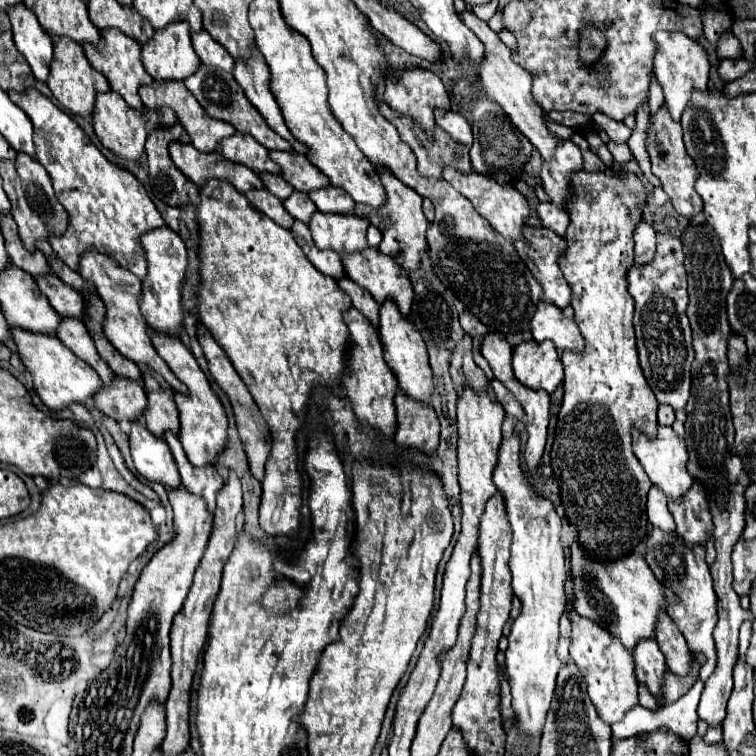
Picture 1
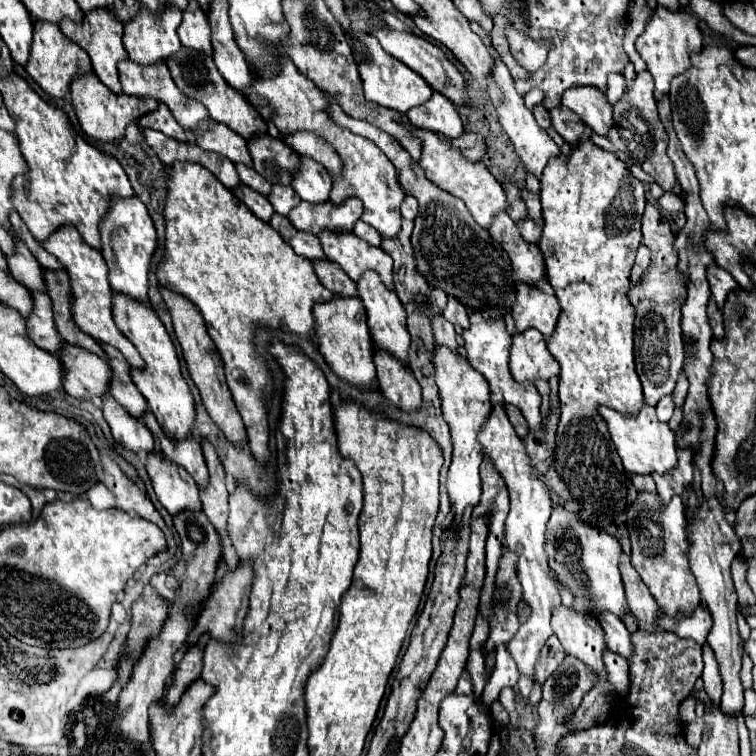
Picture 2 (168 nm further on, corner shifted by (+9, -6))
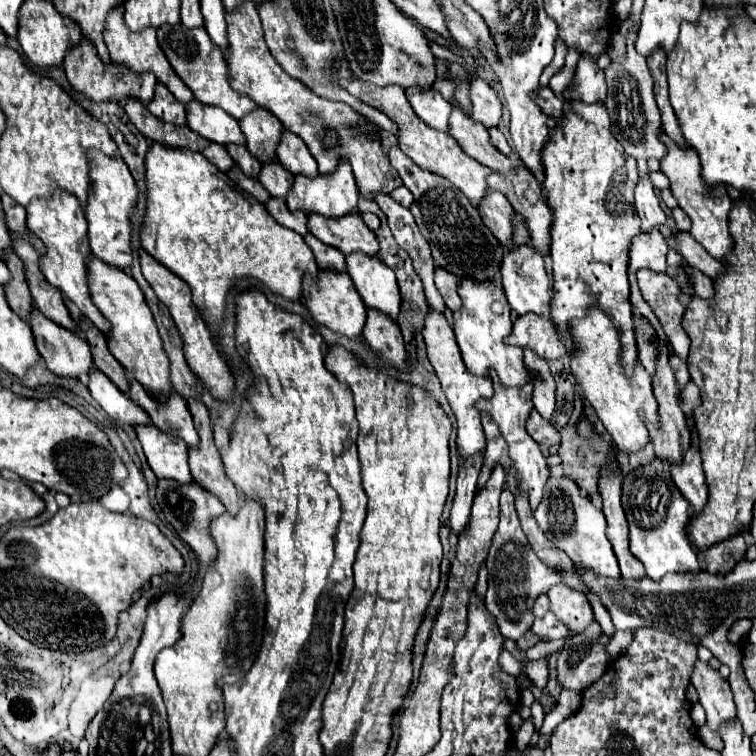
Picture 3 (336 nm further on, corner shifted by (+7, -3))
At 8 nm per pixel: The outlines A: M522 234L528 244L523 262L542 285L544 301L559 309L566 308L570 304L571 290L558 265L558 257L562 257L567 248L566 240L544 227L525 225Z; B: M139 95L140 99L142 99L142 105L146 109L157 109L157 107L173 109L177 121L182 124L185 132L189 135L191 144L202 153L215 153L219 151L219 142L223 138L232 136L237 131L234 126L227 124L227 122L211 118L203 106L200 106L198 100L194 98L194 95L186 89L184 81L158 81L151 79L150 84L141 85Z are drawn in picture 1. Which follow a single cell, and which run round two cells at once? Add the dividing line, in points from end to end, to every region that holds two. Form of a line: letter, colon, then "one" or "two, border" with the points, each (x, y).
A: one
B: one

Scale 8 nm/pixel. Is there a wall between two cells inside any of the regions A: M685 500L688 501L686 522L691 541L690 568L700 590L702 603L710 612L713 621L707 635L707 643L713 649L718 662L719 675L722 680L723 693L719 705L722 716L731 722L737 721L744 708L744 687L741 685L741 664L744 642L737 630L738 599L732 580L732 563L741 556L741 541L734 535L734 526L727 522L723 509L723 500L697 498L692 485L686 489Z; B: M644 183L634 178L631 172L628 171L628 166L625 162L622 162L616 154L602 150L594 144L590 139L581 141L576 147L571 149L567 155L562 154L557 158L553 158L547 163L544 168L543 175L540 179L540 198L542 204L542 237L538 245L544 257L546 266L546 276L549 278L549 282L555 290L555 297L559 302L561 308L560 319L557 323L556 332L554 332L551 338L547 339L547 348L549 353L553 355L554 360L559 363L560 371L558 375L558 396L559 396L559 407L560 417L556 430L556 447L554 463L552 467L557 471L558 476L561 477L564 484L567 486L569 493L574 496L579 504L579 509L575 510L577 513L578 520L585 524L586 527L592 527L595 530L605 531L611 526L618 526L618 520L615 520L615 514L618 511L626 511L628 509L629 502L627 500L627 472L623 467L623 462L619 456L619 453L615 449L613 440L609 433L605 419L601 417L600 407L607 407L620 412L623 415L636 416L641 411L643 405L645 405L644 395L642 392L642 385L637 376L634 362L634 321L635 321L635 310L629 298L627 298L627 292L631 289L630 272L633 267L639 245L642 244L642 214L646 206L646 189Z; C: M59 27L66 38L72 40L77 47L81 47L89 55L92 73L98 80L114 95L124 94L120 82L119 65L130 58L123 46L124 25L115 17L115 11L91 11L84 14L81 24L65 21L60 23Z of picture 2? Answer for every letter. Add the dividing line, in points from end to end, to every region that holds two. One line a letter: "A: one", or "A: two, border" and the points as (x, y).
A: one
B: one
C: one

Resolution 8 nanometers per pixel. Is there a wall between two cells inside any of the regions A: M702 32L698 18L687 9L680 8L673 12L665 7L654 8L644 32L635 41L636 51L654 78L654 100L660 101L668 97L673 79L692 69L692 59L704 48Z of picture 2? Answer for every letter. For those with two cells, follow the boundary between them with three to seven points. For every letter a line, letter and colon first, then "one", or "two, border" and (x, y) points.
A: one

